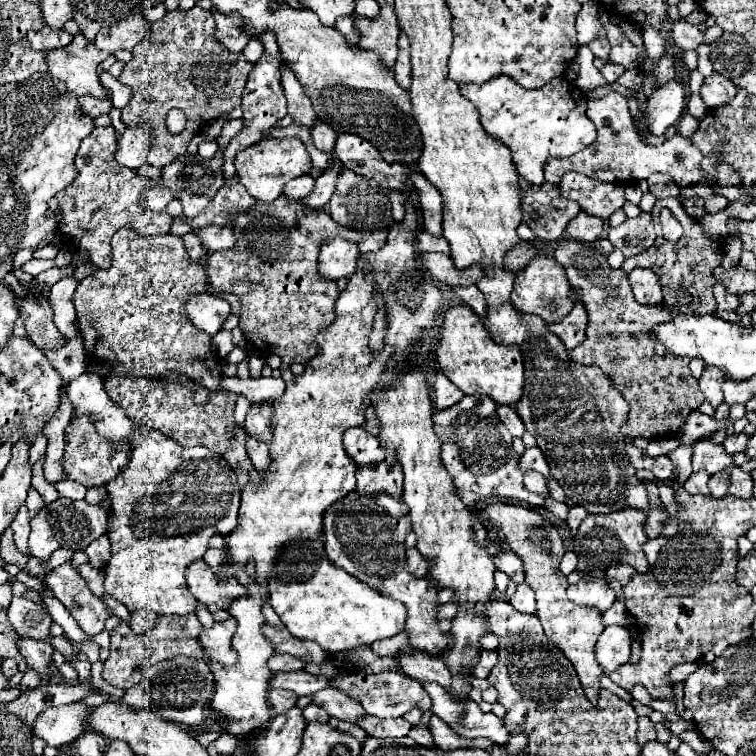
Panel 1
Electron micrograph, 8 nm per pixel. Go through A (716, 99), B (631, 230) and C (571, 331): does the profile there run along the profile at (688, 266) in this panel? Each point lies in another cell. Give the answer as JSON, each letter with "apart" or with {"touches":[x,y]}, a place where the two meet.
{"A":"apart","B":{"touches":[640,253]},"C":"apart"}

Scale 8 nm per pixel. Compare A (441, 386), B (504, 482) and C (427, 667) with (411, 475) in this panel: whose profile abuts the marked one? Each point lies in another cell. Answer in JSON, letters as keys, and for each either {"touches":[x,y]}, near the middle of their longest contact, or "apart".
{"A":{"touches":[431,397]},"B":{"touches":[444,465]},"C":{"touches":[446,668]}}

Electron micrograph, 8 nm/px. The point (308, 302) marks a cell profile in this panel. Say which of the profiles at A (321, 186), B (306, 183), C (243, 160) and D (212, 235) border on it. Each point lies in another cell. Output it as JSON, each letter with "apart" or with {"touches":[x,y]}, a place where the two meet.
{"A":{"touches":[312,207]},"B":{"touches":[291,198]},"C":{"touches":[269,201]},"D":{"touches":[226,248]}}

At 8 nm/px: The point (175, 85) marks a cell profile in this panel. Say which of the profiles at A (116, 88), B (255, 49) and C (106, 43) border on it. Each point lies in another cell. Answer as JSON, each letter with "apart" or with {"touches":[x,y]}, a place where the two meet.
{"A":{"touches":[130,90]},"B":{"touches":[246,59]},"C":{"touches":[143,38]}}

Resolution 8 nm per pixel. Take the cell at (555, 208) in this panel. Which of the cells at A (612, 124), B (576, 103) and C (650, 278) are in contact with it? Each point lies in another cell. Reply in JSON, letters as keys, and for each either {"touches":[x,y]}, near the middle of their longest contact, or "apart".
{"A":{"touches":[551,183]},"B":{"touches":[530,182]},"C":"apart"}

